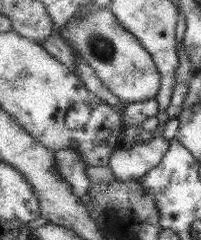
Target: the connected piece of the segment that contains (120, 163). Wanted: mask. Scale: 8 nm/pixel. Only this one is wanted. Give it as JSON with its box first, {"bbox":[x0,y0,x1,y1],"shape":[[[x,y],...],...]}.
{"bbox":[109,137,169,181],"shape":[[[153,137],[143,143],[133,143],[129,150],[119,149],[111,154],[109,168],[119,180],[127,181],[145,176],[163,159],[169,149],[165,137]]]}

